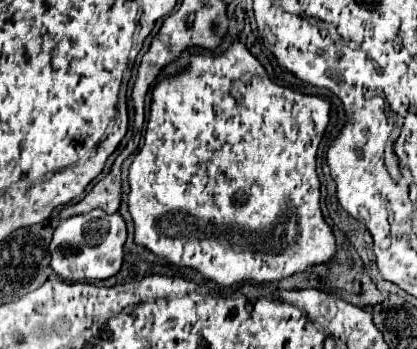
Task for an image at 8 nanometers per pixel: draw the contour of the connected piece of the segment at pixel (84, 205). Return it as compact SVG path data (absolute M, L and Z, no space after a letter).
M140 132L133 135L128 146L118 154L110 174L104 176L100 182L96 182L94 188L82 200L78 200L76 204L64 206L64 210L60 212L58 220L64 220L64 218L76 216L76 214L86 214L86 212L96 210L96 208L100 208L100 210L104 210L108 214L114 214L118 210L120 200L122 200L122 176L120 176L122 174L122 162L134 152L135 148L137 149L140 137Z

